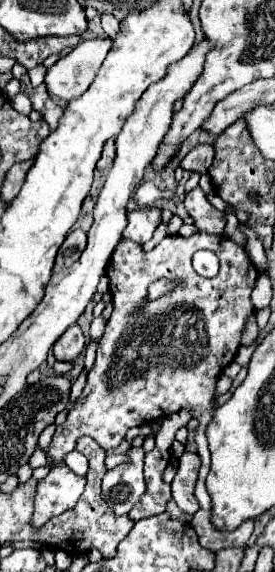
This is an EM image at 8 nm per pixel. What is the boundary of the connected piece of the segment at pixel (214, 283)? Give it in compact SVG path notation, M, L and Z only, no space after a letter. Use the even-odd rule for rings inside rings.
M198 232L190 238L180 234L166 236L152 252L144 252L140 244L122 238L108 264L106 276L110 278L114 312L100 338L96 362L88 374L86 388L80 398L72 402L66 422L56 428L48 446L52 464L48 476L38 482L30 522L32 530L40 530L50 518L70 510L82 496L86 478L74 474L64 464L64 456L72 452L74 442L80 436L90 434L106 452L112 452L120 446L128 428L150 424L152 420L166 418L180 410L190 410L190 414L198 420L196 444L202 460L194 492L200 502L200 510L194 514L190 526L196 530L200 544L212 552L246 546L254 532L254 520L244 522L238 530L214 530L212 500L206 492L206 476L210 472L206 428L214 416L218 376L234 360L246 318L254 312L250 294L258 278L256 266L250 262L244 248L234 244L230 238ZM202 248L212 250L220 260L220 272L215 277L204 278L192 268L192 254ZM152 268L156 280L162 276L176 278L184 282L184 288L176 288L164 298L148 300Z

